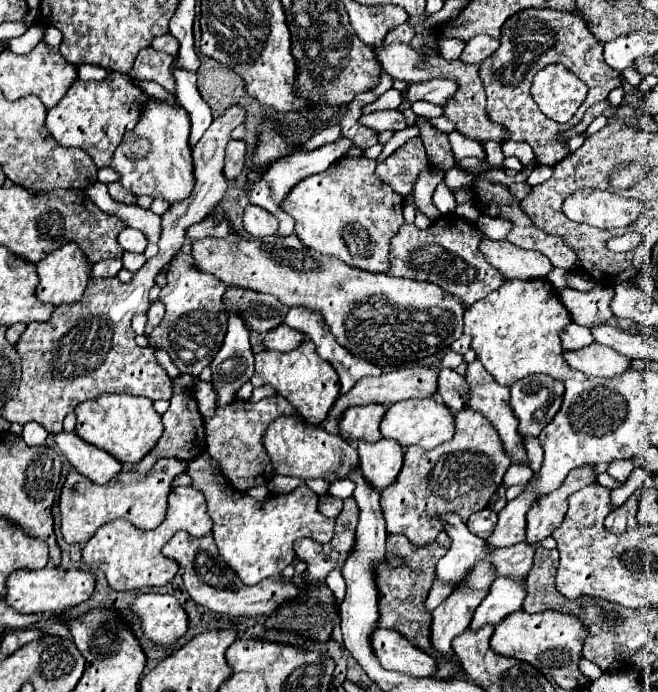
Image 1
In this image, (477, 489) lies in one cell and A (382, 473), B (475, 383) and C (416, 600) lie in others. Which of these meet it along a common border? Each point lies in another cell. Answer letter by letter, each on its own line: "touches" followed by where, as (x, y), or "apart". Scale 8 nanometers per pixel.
A: touches (397, 475)
B: touches (495, 431)
C: touches (409, 540)

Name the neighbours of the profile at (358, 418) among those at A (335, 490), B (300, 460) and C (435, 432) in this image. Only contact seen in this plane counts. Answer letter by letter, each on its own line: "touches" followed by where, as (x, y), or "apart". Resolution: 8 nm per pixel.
A: apart
B: touches (345, 440)
C: touches (380, 422)

